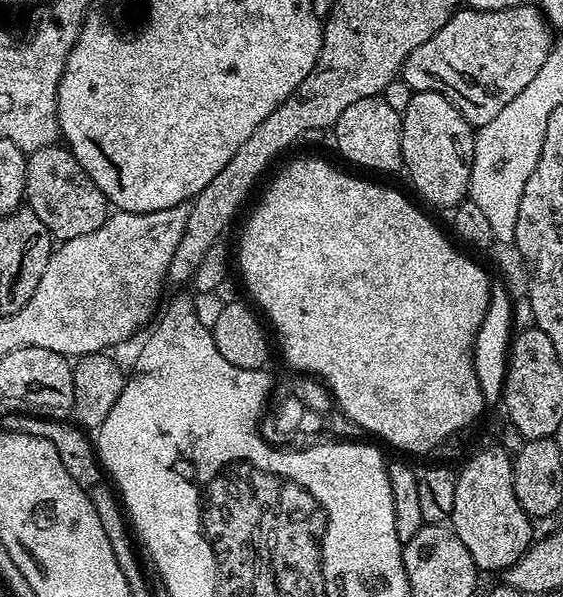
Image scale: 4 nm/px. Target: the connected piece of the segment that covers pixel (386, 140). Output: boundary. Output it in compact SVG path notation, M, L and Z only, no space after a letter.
M382 95L366 96L361 98L361 102L353 102L353 106L348 106L337 118L333 125L335 132L335 144L339 147L339 152L351 164L356 164L359 168L368 168L371 172L395 172L403 168L403 155L401 154L401 134L403 133L403 117L389 102L385 102Z

